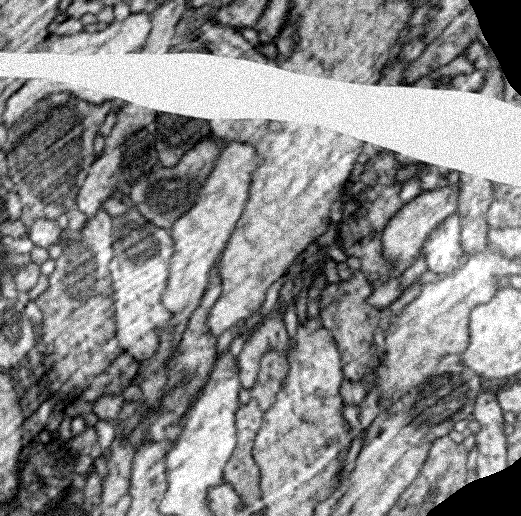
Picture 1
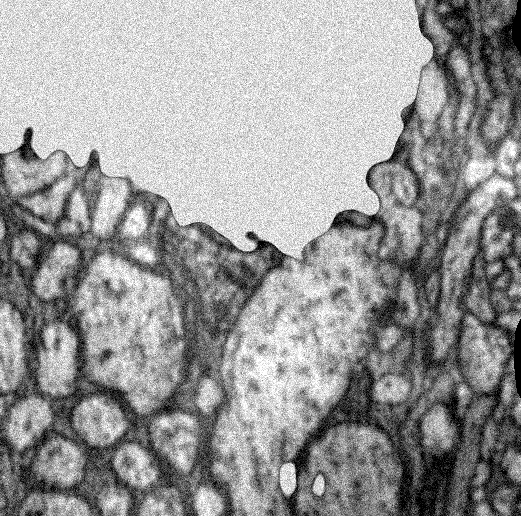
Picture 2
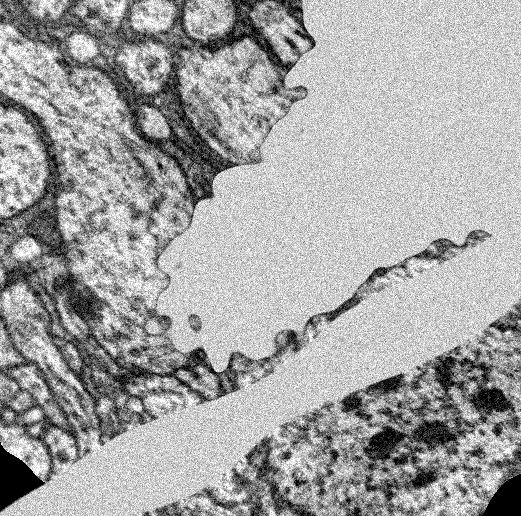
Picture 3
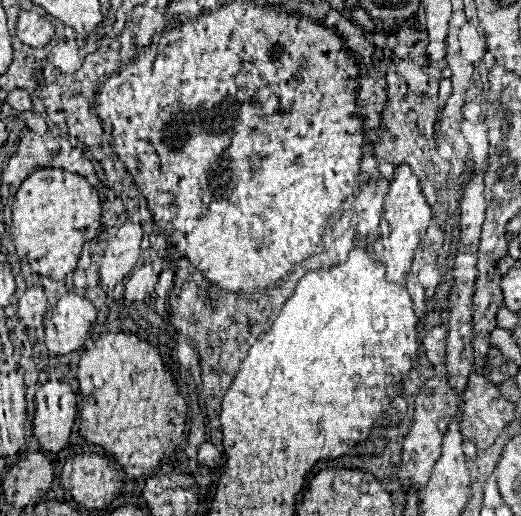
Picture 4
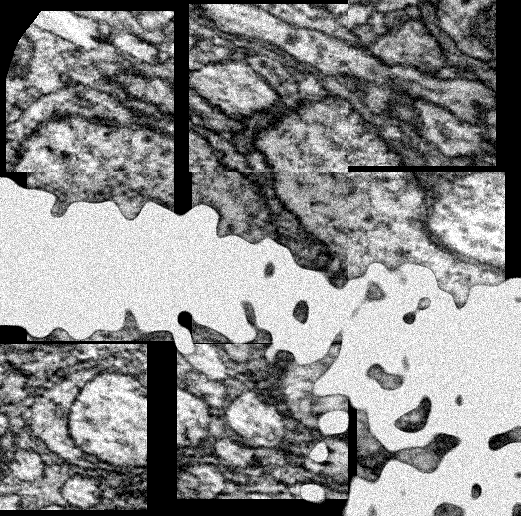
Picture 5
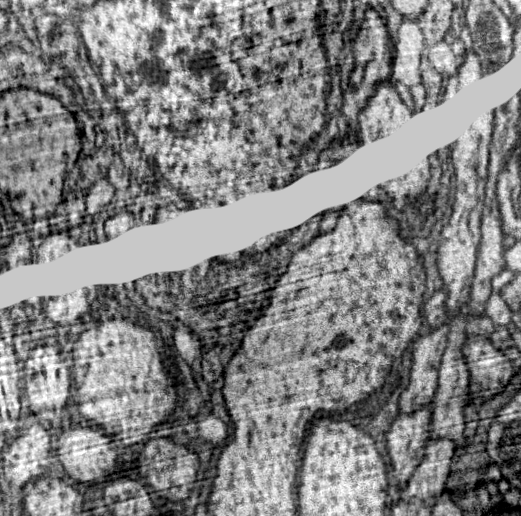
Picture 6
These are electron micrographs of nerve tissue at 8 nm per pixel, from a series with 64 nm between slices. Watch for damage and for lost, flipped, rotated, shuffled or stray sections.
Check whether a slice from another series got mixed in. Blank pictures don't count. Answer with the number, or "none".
1

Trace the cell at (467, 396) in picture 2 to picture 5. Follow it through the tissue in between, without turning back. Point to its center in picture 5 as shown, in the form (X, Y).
(446, 72)

